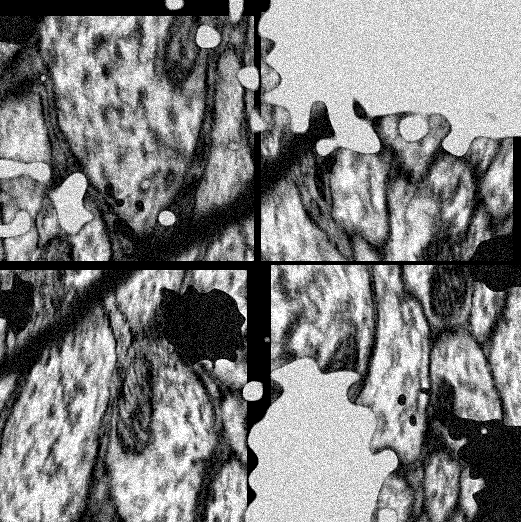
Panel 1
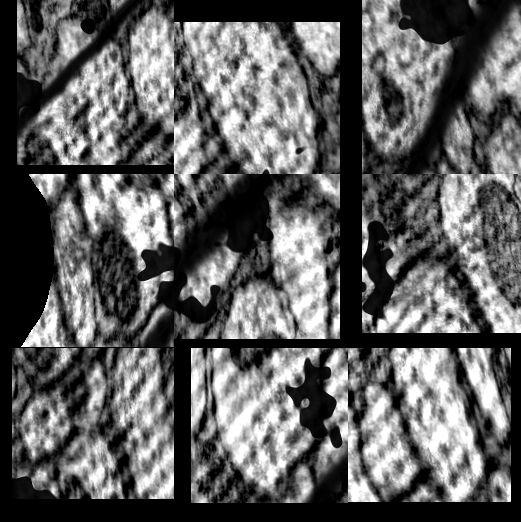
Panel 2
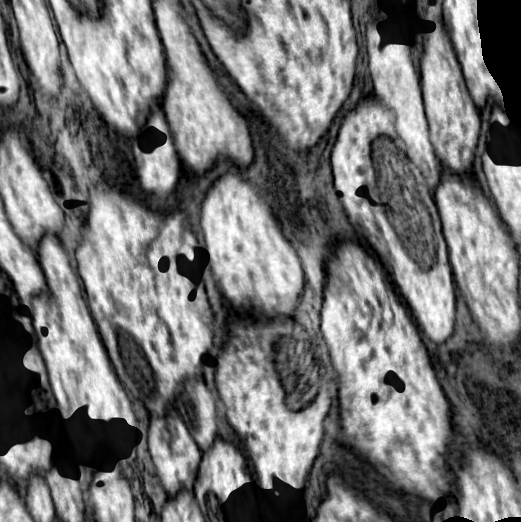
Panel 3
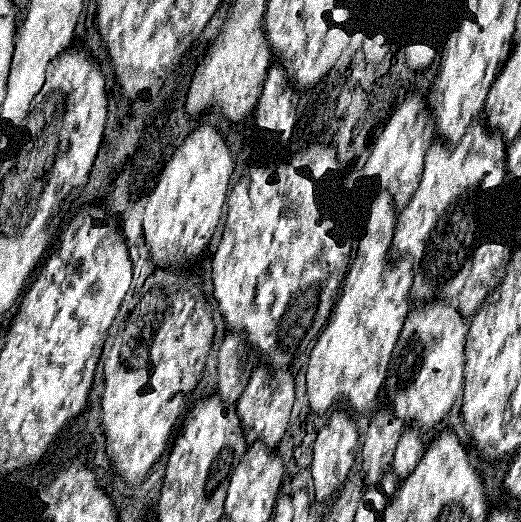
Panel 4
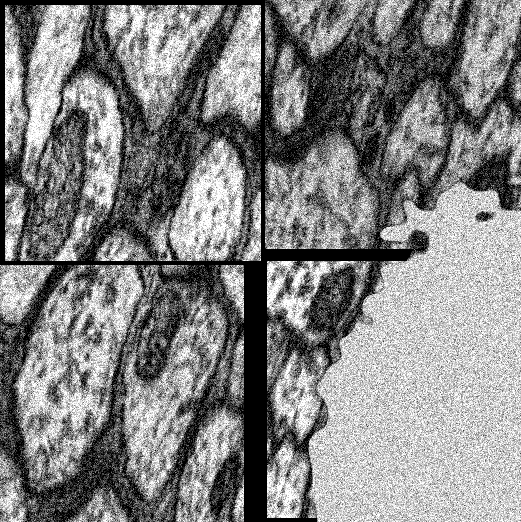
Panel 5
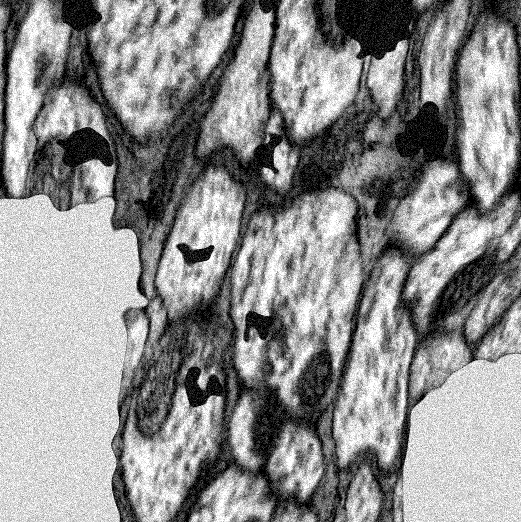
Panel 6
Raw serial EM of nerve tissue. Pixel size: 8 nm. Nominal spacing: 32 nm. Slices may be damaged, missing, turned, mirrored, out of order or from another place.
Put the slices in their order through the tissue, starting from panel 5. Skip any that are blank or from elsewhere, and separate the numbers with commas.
5, 4, 3, 1, 2, 6

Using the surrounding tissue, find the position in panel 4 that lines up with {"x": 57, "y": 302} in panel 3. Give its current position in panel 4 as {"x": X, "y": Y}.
{"x": 383, "y": 261}

